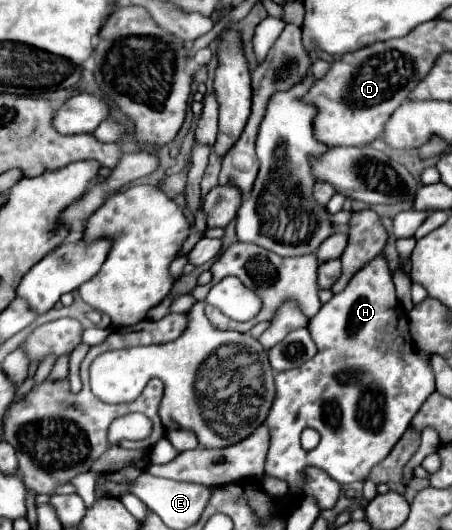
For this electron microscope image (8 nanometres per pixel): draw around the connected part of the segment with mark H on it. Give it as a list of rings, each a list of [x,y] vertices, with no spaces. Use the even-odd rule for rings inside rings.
[[[384,256],[374,258],[368,266],[356,272],[346,290],[332,296],[332,300],[324,304],[316,314],[316,322],[314,318],[310,320],[308,328],[318,346],[318,354],[304,362],[300,368],[276,374],[276,398],[264,422],[270,428],[270,450],[266,456],[264,476],[288,482],[284,504],[292,504],[292,498],[302,494],[308,466],[324,470],[342,486],[356,480],[366,480],[372,466],[388,456],[392,446],[408,430],[410,420],[420,410],[424,400],[436,390],[432,366],[418,354],[412,342],[408,316],[400,306],[392,282],[392,272]],[[304,428],[316,428],[320,432],[320,444],[310,452],[300,446],[300,432]]]

